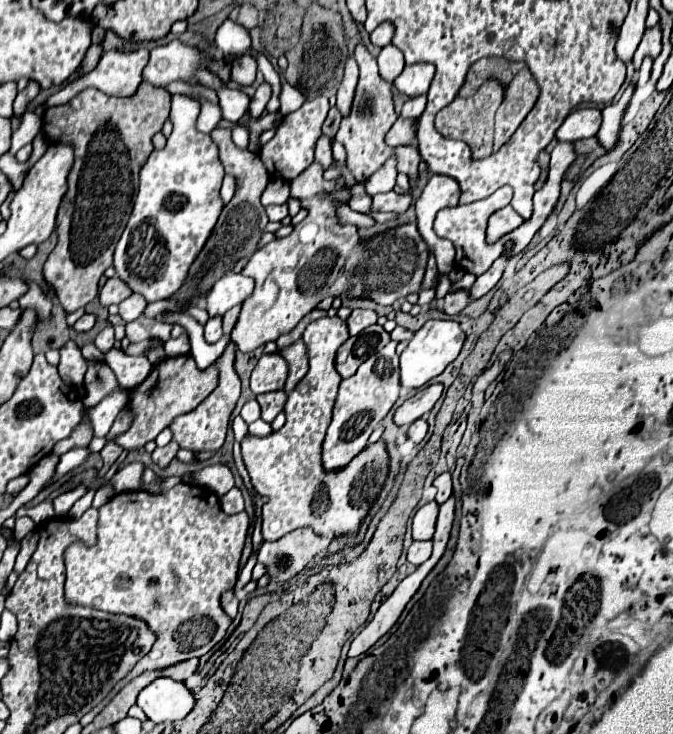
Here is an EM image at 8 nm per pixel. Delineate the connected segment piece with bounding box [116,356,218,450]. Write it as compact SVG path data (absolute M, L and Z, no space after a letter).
M178 356L178 358L166 358L158 362L152 370L152 374L144 380L142 386L136 390L130 390L130 408L134 412L134 422L130 430L122 436L118 436L118 446L124 450L136 450L142 448L146 442L154 440L164 428L168 428L176 416L182 416L196 408L218 384L218 370L207 368L198 370L192 356Z

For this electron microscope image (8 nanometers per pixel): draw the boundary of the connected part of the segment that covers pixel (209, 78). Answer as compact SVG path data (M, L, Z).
M180 40L156 46L150 50L150 62L144 68L144 80L154 86L164 86L172 80L186 80L190 76L196 76L200 84L206 84L210 88L224 86L214 74L200 68L202 58L206 56L200 50L190 48Z

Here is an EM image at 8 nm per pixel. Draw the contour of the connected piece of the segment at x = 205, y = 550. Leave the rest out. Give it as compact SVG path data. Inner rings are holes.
M176 484L164 494L150 494L146 490L122 492L106 502L98 512L96 546L70 544L64 552L66 600L70 604L90 606L110 614L140 618L156 634L152 650L126 678L132 680L146 670L162 670L190 658L200 658L212 650L232 624L232 618L220 608L220 594L236 584L238 564L249 527L246 512L226 516L218 506L218 496L212 490L194 484ZM202 620L208 620L214 628L200 628Z

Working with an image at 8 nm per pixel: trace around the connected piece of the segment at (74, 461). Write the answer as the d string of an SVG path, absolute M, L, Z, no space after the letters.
M78 446L72 448L72 450L68 450L66 454L62 454L60 460L58 460L58 464L56 464L56 472L54 472L54 476L46 482L46 486L58 482L62 476L66 476L68 472L76 470L78 466L82 466L82 464L86 462L88 456L90 456L90 448L78 448Z

